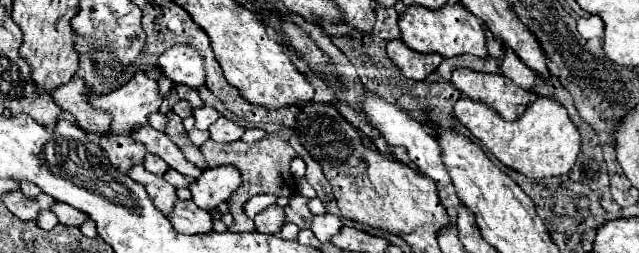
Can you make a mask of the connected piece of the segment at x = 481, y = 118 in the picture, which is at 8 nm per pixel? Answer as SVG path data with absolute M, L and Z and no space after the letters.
M464 94L454 104L452 112L454 120L458 120L464 128L472 132L504 166L528 176L528 178L550 178L566 174L580 152L580 132L568 118L568 112L562 104L550 98L536 98L534 104L528 106L522 118L514 122L506 122L492 108L482 102L472 102Z

